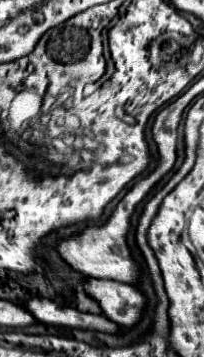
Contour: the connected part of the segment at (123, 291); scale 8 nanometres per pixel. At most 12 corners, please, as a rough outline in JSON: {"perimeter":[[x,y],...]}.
{"perimeter":[[87,277],[83,291],[121,327],[139,323],[145,297],[133,285]]}

